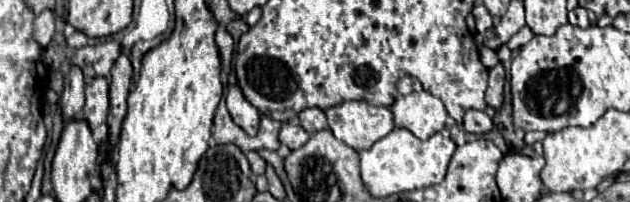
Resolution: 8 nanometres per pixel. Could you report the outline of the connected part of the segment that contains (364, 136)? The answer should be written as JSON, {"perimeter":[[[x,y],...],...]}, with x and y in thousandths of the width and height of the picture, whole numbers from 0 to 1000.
{"perimeter":[[[546,505],[517,545],[527,663],[562,743],[584,743],[622,634],[622,554],[584,505]]]}

